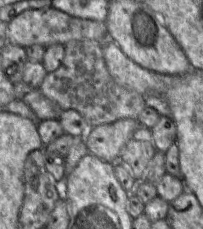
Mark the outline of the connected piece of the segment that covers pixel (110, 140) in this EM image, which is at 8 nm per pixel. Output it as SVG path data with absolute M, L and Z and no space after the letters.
M132 118L98 125L89 129L84 142L89 153L103 161L116 163L127 142L139 126L141 125L138 119Z

